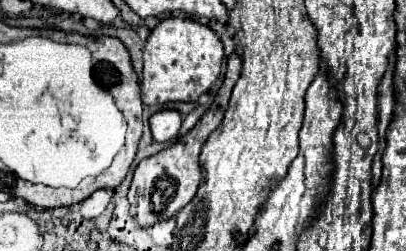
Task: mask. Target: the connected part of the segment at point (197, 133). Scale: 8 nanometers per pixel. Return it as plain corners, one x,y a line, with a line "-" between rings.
231,55
227,61
227,73
225,73
225,81
213,101
213,105
209,107
209,111
199,119
199,123
181,139
177,139
169,149
159,151
157,155
151,155
147,159
143,159
133,175
131,187
129,187
129,203
135,209
135,219
141,227
151,227
159,221
171,219
175,217
185,203
189,203
199,187
201,181
201,169
199,169
199,151
201,145
207,141
207,137
211,135
211,131
215,131
219,127
219,123
223,121
225,109
229,105
229,97
231,97
231,89
235,87
237,79
241,73
241,59
239,55

